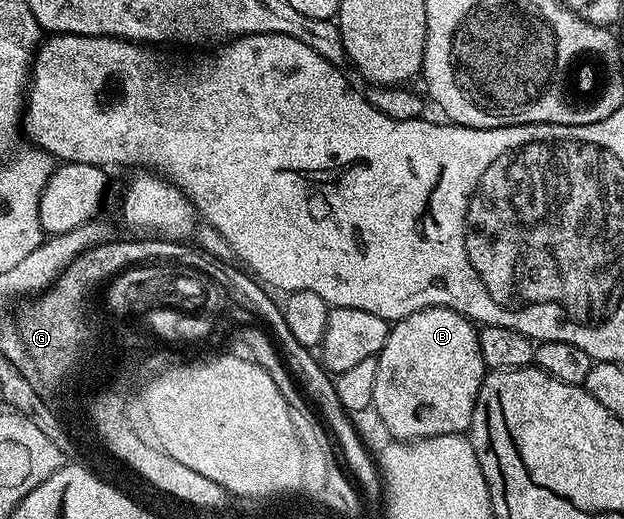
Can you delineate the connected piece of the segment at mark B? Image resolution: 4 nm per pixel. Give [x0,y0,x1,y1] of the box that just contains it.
[373,308,488,442]

